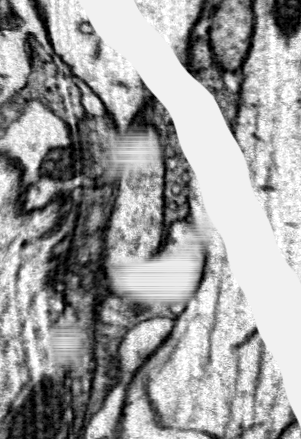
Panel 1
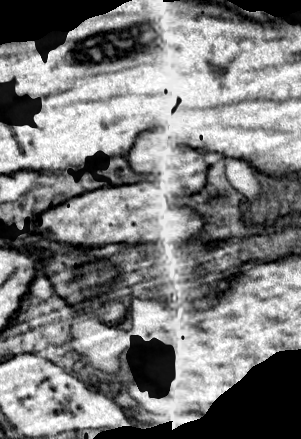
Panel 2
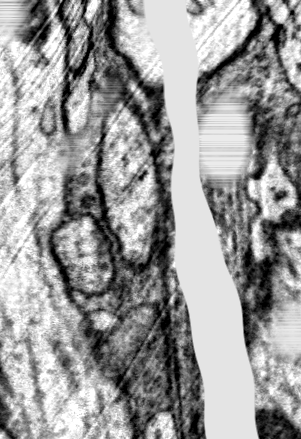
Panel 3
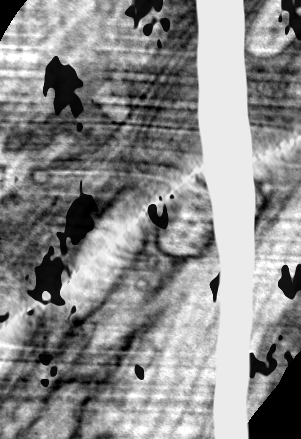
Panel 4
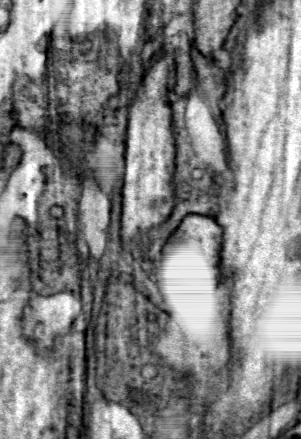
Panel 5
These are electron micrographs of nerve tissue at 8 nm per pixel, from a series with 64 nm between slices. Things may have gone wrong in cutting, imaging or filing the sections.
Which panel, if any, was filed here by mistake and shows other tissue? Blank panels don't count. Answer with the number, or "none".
none

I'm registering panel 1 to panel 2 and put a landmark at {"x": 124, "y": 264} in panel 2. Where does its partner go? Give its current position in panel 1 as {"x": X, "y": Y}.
{"x": 98, "y": 184}

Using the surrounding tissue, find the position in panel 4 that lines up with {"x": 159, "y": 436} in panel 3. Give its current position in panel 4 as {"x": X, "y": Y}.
{"x": 270, "y": 38}

